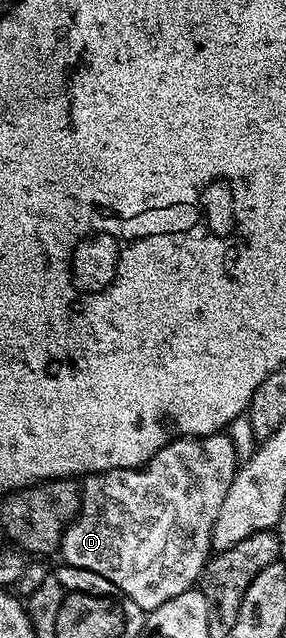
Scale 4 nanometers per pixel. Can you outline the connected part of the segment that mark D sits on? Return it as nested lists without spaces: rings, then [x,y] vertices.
[[[228,433],[208,434],[202,438],[175,438],[168,442],[155,456],[151,456],[149,462],[144,462],[142,466],[127,468],[126,470],[104,470],[98,474],[90,474],[80,483],[81,507],[77,517],[69,523],[65,530],[65,535],[61,537],[59,554],[64,565],[83,568],[87,572],[95,572],[95,576],[103,576],[103,580],[111,580],[119,592],[123,592],[143,611],[159,608],[159,604],[167,604],[167,600],[175,600],[175,596],[183,596],[183,592],[194,589],[198,585],[199,575],[205,569],[206,562],[211,557],[211,547],[213,544],[213,525],[219,516],[219,508],[223,496],[227,496],[227,488],[231,488],[231,480],[237,473],[239,465],[239,453],[229,438]]]

